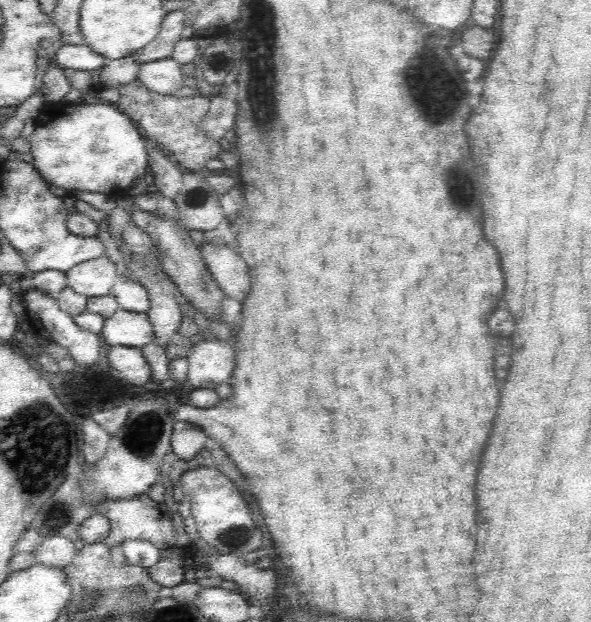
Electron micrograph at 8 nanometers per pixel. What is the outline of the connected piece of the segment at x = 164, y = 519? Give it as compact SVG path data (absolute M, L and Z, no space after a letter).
M148 493L135 496L132 499L118 499L116 501L106 499L98 502L95 507L95 512L103 514L110 521L111 529L109 536L103 541L109 549L116 546L121 546L129 539L142 539L154 544L154 547L160 551L174 548L176 546L176 533L172 527L172 515L166 503L156 502L150 499Z

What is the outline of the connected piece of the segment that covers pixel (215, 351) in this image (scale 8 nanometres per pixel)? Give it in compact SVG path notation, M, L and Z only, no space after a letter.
M222 332L212 334L212 340L199 341L191 345L186 354L188 361L187 384L193 389L209 388L214 390L222 382L230 383L235 366L235 352L226 341Z

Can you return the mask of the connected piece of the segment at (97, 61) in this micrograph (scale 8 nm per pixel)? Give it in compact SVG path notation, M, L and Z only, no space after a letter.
M64 44L56 56L52 56L52 63L60 68L74 69L76 71L91 71L100 69L106 58L94 52L89 46L70 46Z

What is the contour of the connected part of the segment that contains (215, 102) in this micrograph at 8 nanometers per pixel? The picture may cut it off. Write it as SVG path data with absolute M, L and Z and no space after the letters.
M221 94L210 97L210 108L200 120L200 127L214 140L220 138L230 129L234 129L238 105L236 100L228 99Z

